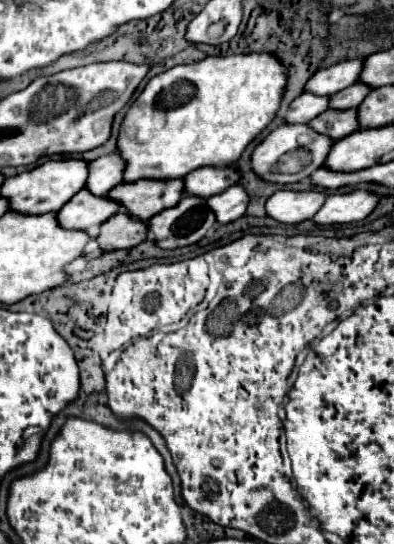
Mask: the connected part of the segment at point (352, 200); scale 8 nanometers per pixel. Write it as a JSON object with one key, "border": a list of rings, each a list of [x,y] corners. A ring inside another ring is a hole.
{"border":[[[368,191],[336,193],[326,199],[320,211],[312,217],[316,225],[346,225],[362,221],[378,205],[378,195]]]}

